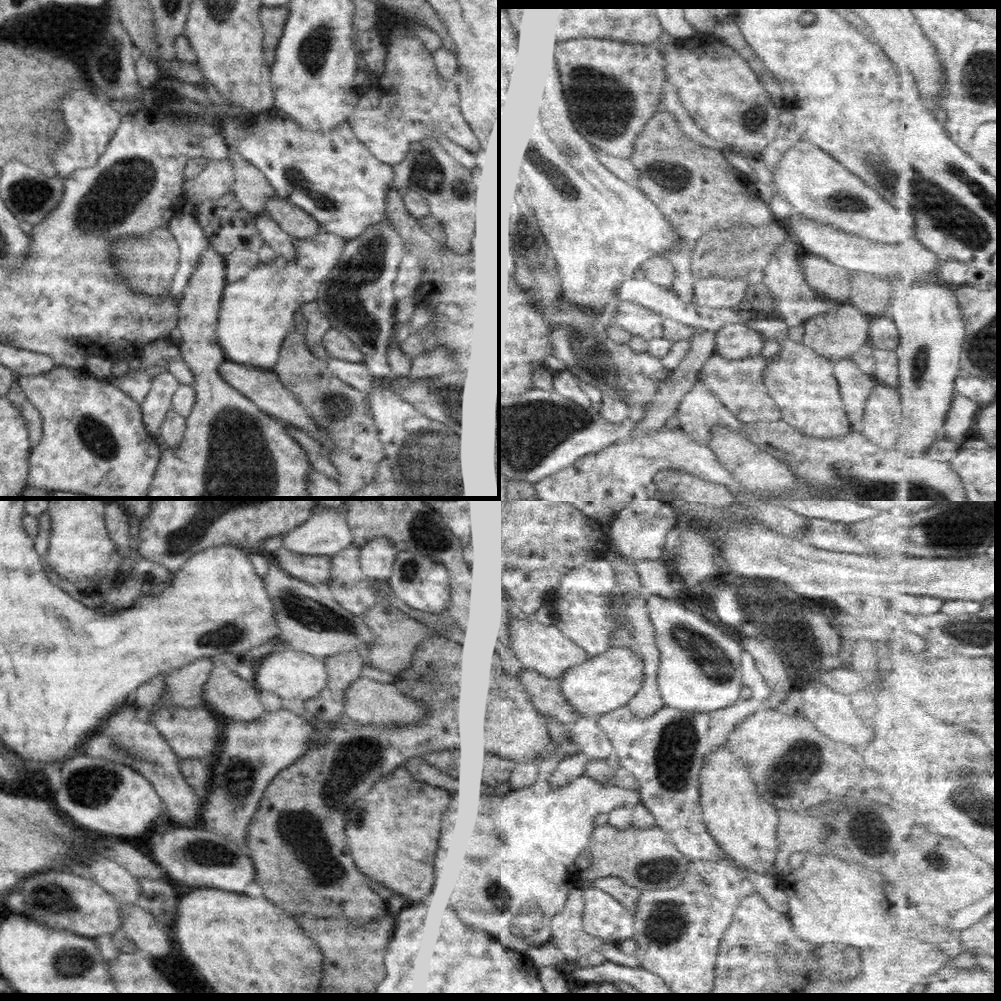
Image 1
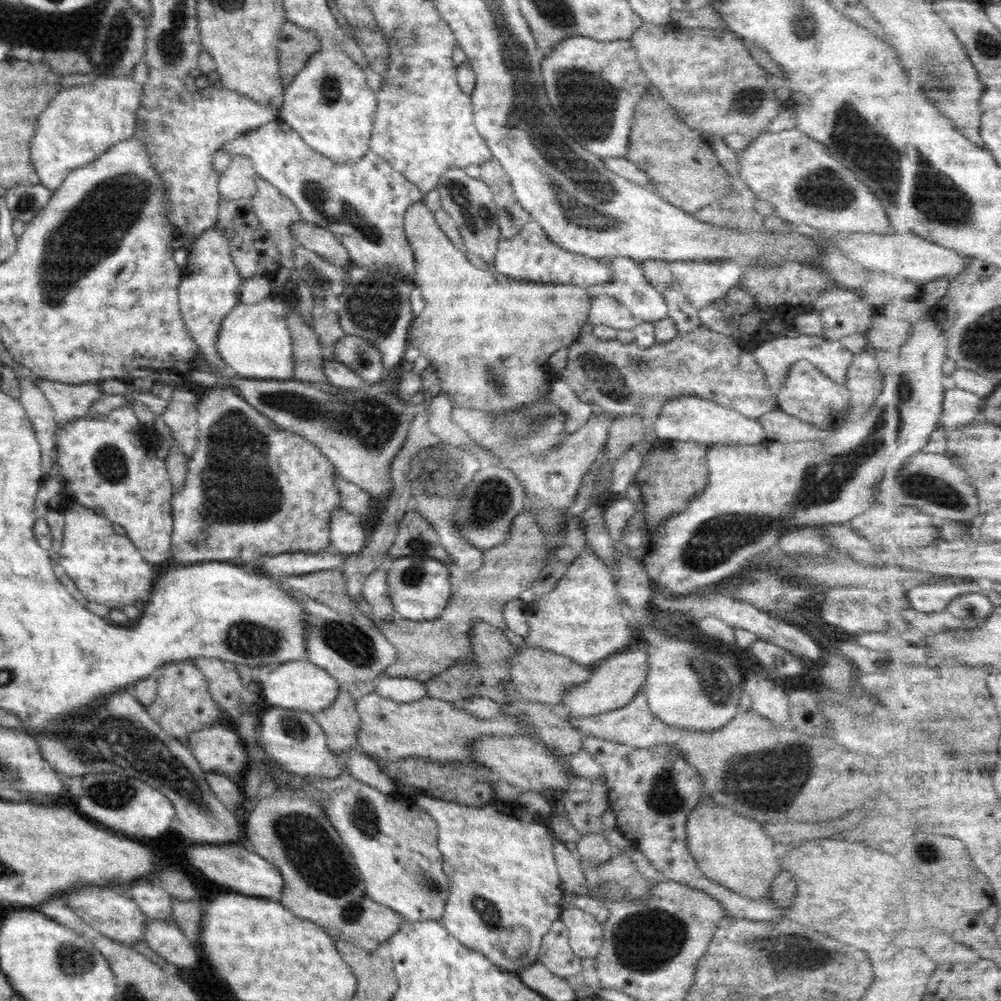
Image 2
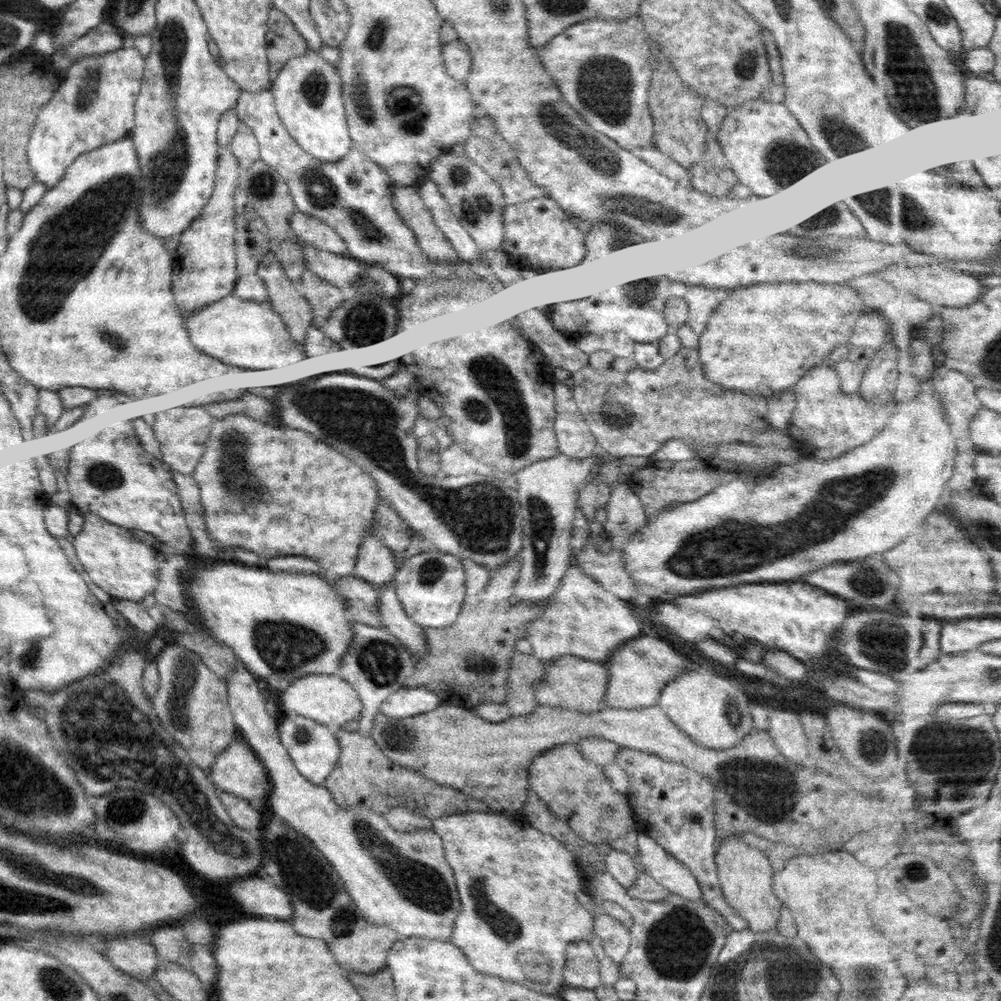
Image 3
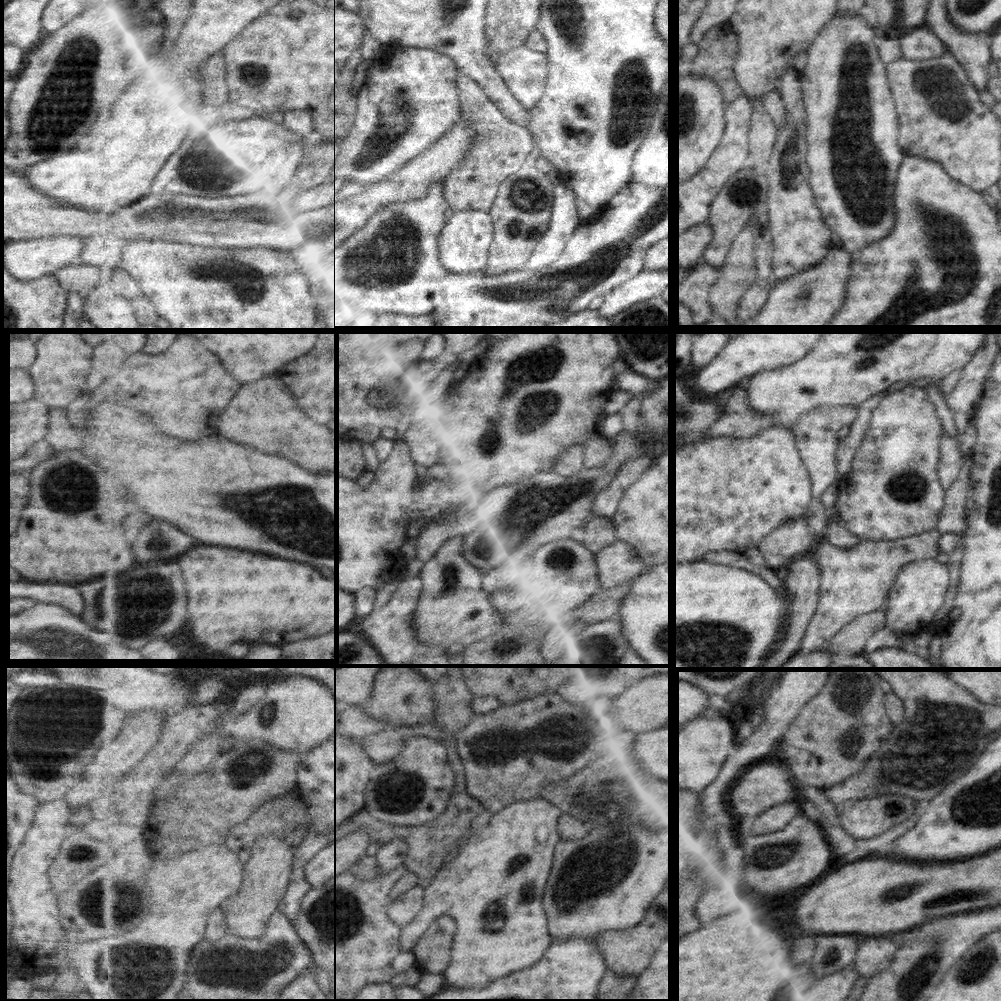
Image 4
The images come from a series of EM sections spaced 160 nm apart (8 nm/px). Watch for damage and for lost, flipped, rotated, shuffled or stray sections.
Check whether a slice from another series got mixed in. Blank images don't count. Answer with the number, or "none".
none

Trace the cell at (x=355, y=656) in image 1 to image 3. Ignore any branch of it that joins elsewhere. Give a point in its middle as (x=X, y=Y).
(x=366, y=777)

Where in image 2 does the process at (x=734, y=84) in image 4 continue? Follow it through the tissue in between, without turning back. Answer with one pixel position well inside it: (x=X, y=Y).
(x=296, y=44)

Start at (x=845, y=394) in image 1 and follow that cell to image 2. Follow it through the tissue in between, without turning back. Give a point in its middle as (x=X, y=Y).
(x=776, y=357)

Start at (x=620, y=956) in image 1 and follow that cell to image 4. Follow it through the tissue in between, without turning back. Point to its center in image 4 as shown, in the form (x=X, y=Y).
(x=432, y=951)

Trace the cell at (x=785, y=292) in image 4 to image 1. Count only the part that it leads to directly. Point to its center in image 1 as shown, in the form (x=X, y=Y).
(x=257, y=314)

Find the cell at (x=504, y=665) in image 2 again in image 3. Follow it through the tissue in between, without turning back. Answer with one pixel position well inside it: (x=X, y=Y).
(x=526, y=671)

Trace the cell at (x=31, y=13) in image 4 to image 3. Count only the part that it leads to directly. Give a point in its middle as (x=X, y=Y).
(x=979, y=27)

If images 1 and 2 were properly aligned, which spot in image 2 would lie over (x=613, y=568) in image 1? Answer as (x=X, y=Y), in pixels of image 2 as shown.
(x=601, y=575)

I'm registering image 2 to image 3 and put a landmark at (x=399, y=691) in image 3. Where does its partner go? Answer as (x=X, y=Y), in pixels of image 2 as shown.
(x=392, y=681)

